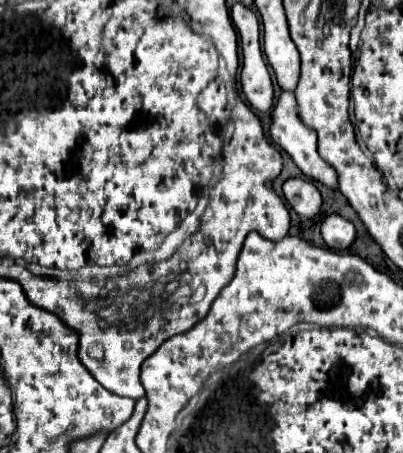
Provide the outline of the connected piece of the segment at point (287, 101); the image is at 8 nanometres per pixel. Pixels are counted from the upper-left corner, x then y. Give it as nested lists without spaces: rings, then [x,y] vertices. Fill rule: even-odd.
[[[284,90],[284,92],[278,96],[276,106],[272,108],[270,138],[272,138],[272,142],[274,142],[276,146],[284,148],[284,150],[292,156],[292,160],[296,162],[296,166],[298,166],[306,176],[310,176],[312,180],[316,180],[316,182],[320,182],[320,184],[324,184],[324,186],[328,186],[328,188],[336,188],[336,184],[338,184],[338,182],[336,182],[336,172],[334,172],[332,166],[328,166],[328,164],[320,158],[320,154],[318,154],[318,150],[316,150],[316,132],[310,130],[310,128],[306,128],[306,126],[300,122],[298,114],[296,114],[296,100],[294,100],[294,94],[292,94],[292,92],[286,92],[286,90]]]

